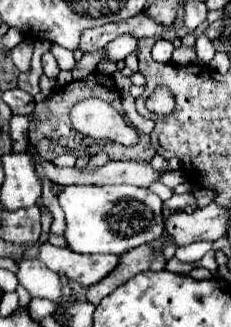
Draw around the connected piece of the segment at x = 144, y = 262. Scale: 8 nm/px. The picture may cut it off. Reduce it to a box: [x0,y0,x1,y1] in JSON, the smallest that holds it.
[87,244,167,306]

